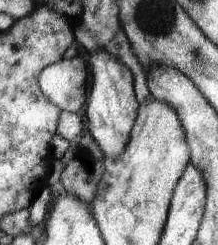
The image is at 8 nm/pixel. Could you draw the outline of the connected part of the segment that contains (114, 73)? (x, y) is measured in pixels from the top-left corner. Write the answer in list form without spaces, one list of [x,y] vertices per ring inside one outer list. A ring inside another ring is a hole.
[[[100,51],[91,55],[91,77],[93,88],[87,103],[87,113],[90,119],[90,133],[96,139],[105,155],[106,162],[114,163],[124,157],[131,144],[132,132],[139,119],[140,103],[136,97],[134,73],[128,65],[120,63],[110,51]]]

